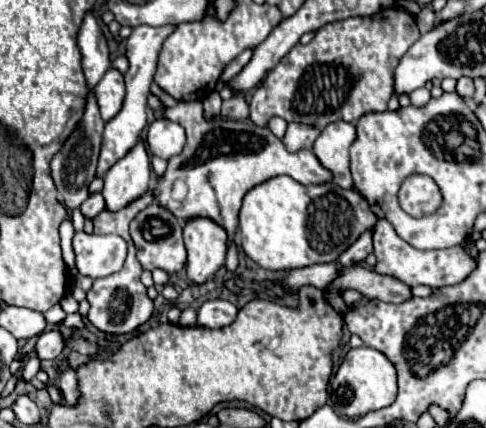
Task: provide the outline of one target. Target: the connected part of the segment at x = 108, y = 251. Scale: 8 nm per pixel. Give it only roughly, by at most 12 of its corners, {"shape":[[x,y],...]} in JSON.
{"shape":[[119,235],[73,237],[77,269],[93,279],[119,271]]}

